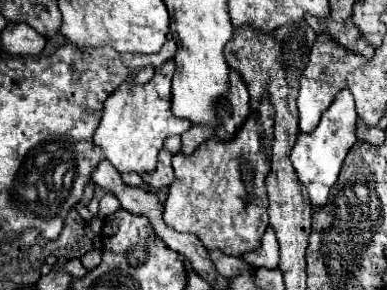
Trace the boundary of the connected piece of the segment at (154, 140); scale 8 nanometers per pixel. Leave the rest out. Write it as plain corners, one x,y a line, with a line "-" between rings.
172,61
162,63
158,69
154,69
154,77
144,83
122,83
104,103
104,117
100,127
94,133
94,143
102,147
106,159
120,171
128,173
134,171
138,175
150,173
156,167
156,157
164,145
164,139
170,135
182,135
186,129
190,129
190,121
178,119
172,115
172,91
170,91
170,79
172,79
174,65

